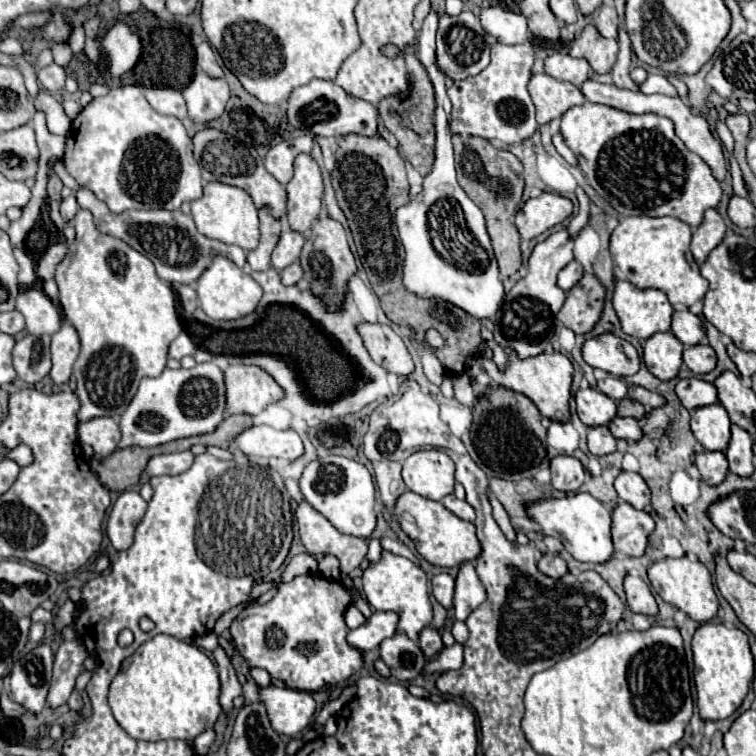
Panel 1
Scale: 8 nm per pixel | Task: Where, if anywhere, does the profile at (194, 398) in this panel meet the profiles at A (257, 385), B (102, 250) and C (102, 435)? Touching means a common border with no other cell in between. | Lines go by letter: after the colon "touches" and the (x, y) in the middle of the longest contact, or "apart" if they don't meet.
A: touches (224, 391)
B: touches (137, 389)
C: touches (121, 433)

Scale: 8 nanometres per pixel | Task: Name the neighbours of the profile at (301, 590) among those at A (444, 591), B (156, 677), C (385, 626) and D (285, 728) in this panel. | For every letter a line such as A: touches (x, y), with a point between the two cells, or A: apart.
A: apart
B: apart
C: touches (350, 644)
D: touches (298, 689)

